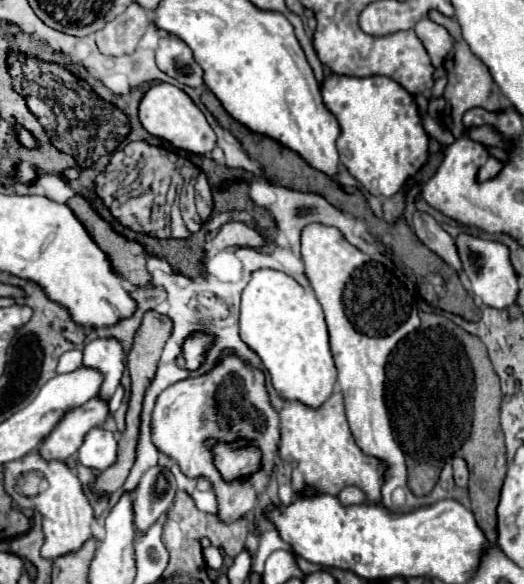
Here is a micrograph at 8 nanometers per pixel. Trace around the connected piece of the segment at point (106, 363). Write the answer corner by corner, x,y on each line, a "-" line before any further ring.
94,339
84,347
84,365
96,367
104,375
100,399
110,399
124,373
124,347
118,339

